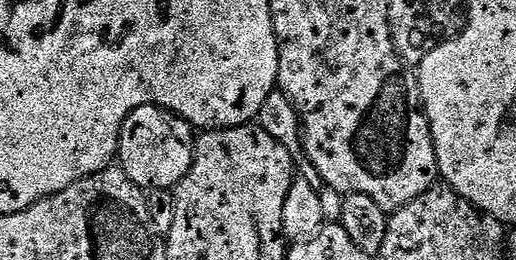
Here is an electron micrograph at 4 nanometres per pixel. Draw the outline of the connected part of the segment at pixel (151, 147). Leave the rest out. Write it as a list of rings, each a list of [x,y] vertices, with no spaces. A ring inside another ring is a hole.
[[[156,105],[138,107],[124,121],[120,132],[118,165],[124,174],[145,191],[175,190],[192,166],[194,129],[188,122]]]

